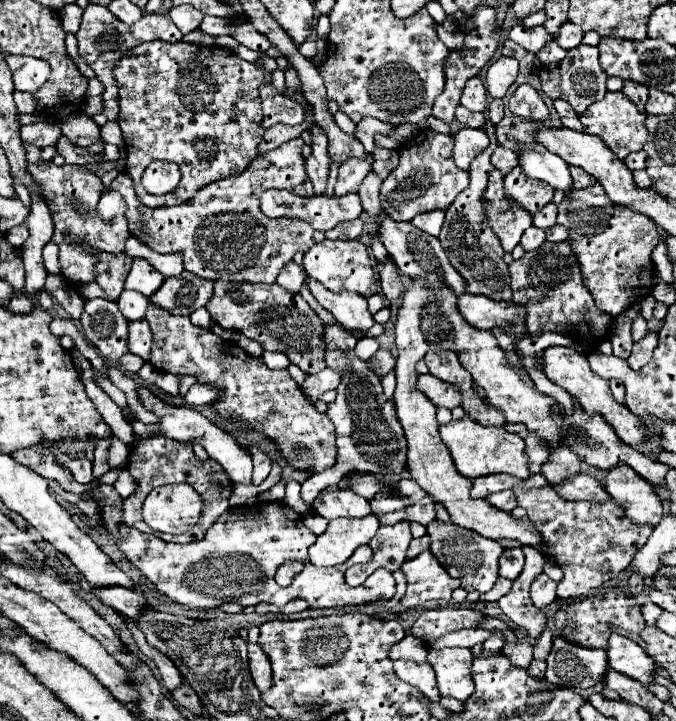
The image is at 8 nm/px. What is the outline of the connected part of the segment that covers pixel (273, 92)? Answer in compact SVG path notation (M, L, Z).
M263 83L259 87L261 101L263 101L263 129L269 129L275 123L285 123L285 125L299 125L305 119L305 113L299 103L291 101L289 97L281 95L271 83Z

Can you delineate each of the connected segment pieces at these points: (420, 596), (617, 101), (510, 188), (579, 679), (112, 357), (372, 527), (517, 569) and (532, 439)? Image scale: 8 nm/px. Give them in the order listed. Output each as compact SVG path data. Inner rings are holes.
M423 551L419 557L405 561L403 573L407 577L407 593L401 599L405 607L413 607L431 599L449 601L453 589L459 587L459 581L451 579L431 551Z
M607 91L603 99L591 103L587 111L581 115L583 131L589 135L597 135L603 139L603 143L623 161L629 153L641 151L647 141L647 129L645 129L645 115L635 109L635 105L621 93Z
M515 167L509 175L505 175L503 185L505 185L507 199L511 199L513 203L517 203L529 213L541 211L553 199L551 185L527 177L519 167Z
M557 637L547 657L545 679L563 689L589 689L601 683L607 671L609 661L603 649L583 649Z
M105 299L85 301L81 315L83 333L107 361L119 361L127 353L127 323L117 303Z
M367 515L363 519L334 519L329 521L327 531L317 537L309 549L309 561L313 565L331 567L345 563L359 545L373 539L379 529L379 519Z
M521 547L505 549L501 559L499 559L499 575L513 581L513 579L517 579L521 575L523 565L525 565L525 555L523 555Z
M529 433L527 437L527 453L529 457L529 471L531 473L539 473L543 461L551 455L551 451L543 445L543 441L539 437L535 437L535 433Z

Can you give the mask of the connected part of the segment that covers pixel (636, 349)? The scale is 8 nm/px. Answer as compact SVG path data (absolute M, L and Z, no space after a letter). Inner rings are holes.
M647 333L639 343L633 345L633 351L627 359L629 367L633 371L639 371L643 365L647 365L653 357L653 351L655 351L655 345L657 345L657 333Z

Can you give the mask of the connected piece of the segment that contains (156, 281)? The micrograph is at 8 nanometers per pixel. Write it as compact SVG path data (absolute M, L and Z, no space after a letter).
M135 259L133 261L133 269L125 281L125 289L133 289L143 293L145 297L151 297L161 283L165 281L165 277L145 259Z

